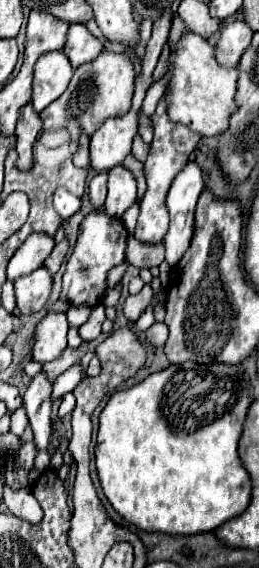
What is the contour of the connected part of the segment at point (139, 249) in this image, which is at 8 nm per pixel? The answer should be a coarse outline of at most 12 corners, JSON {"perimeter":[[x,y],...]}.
{"perimeter":[[127,239],[127,261],[139,269],[165,259],[165,245]]}

